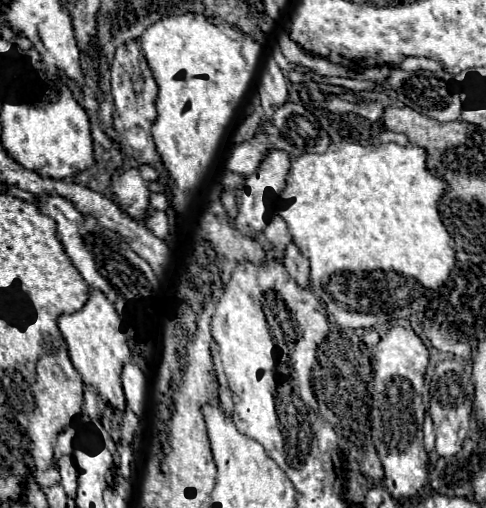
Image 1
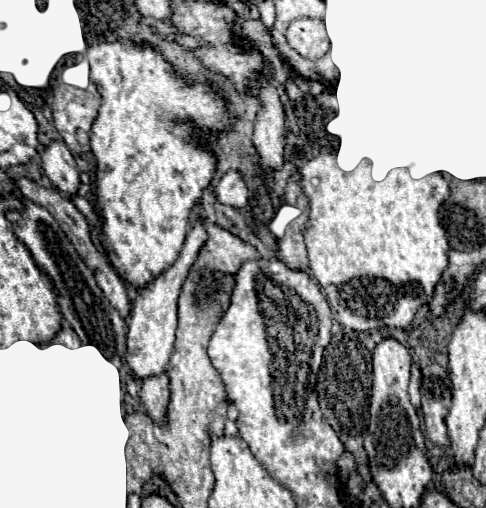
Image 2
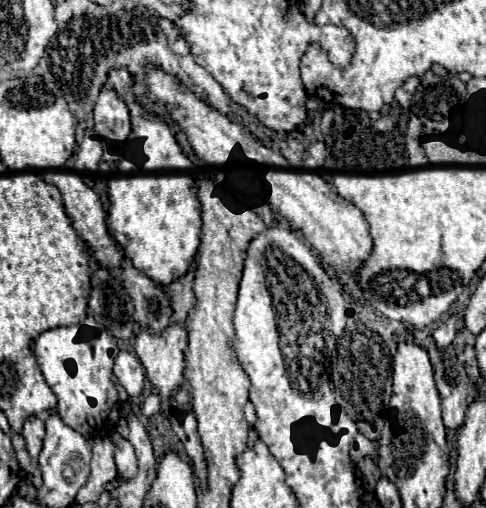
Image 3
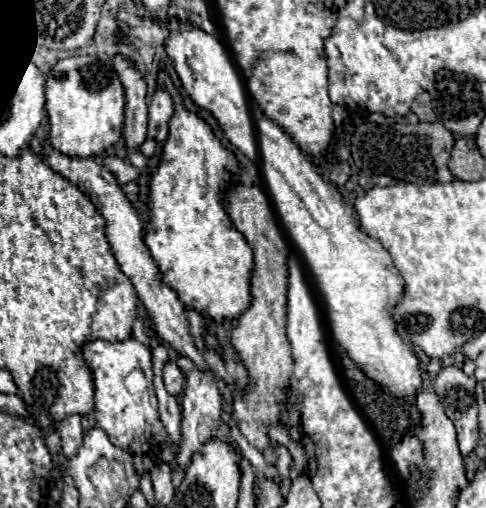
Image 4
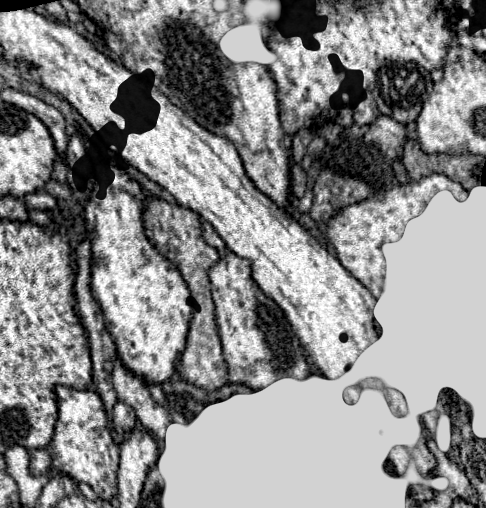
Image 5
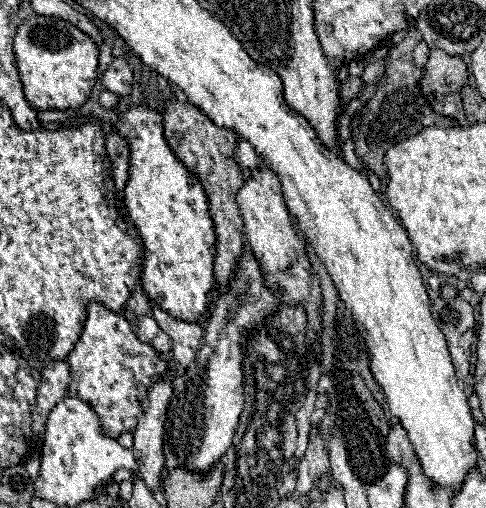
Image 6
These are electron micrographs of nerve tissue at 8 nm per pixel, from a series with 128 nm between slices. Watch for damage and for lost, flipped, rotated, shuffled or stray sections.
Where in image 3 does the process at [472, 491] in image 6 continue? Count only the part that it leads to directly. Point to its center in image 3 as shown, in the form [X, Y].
[479, 441]

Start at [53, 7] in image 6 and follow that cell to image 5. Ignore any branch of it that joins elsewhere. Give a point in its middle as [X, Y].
[51, 116]

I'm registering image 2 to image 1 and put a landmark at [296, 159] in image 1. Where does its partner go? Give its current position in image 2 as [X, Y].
[288, 174]

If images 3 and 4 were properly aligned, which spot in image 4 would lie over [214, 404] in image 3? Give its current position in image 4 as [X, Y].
[256, 414]

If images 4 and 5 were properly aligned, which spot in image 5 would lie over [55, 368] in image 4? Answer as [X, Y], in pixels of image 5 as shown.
[14, 413]

